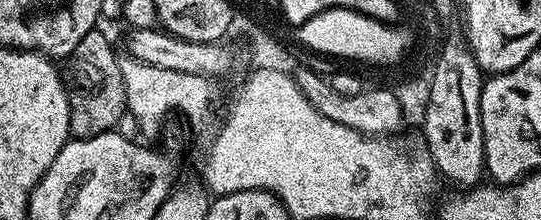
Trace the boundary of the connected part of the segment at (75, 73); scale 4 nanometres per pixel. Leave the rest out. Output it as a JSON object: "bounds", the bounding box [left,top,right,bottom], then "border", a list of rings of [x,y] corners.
{"bounds":[65,27,127,137],"border":[[[96,27],[77,43],[72,56],[74,61],[77,59],[75,66],[65,73],[71,137],[96,137],[102,133],[112,132],[122,113],[127,111],[127,96],[120,60],[118,56],[115,57],[112,43],[101,29]]]}

